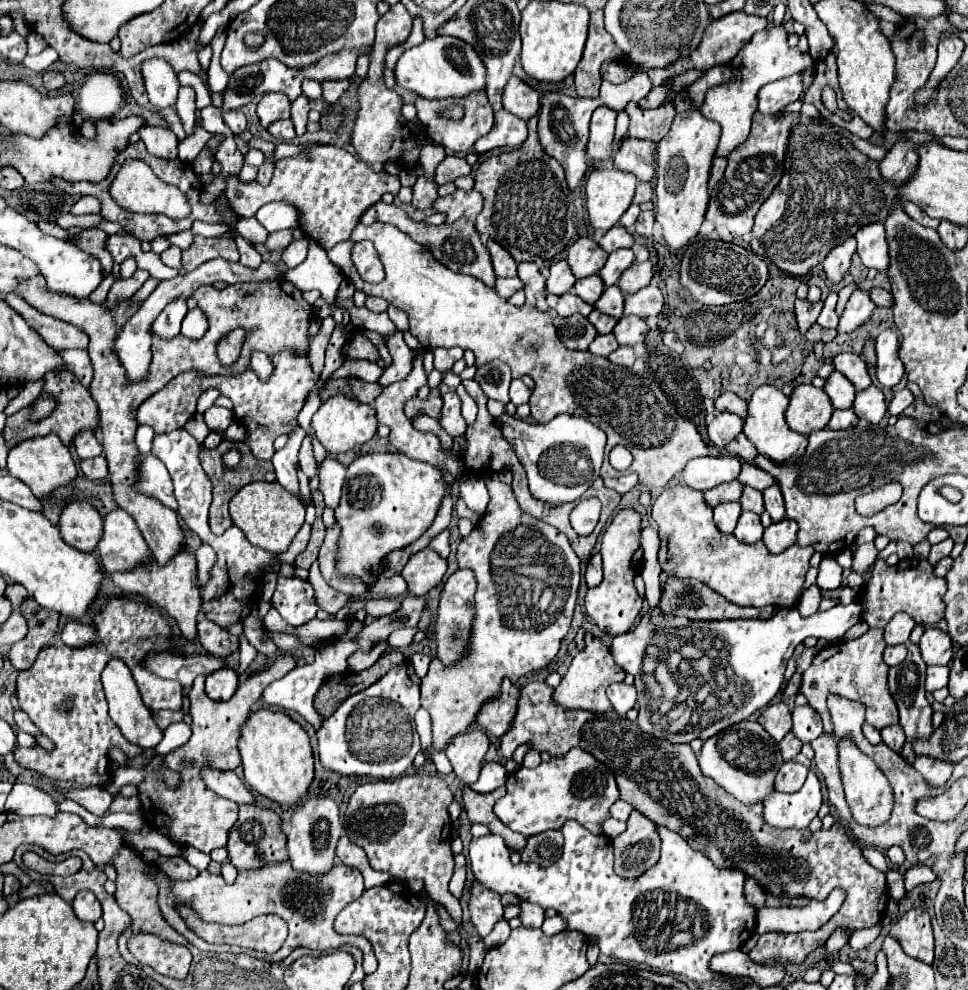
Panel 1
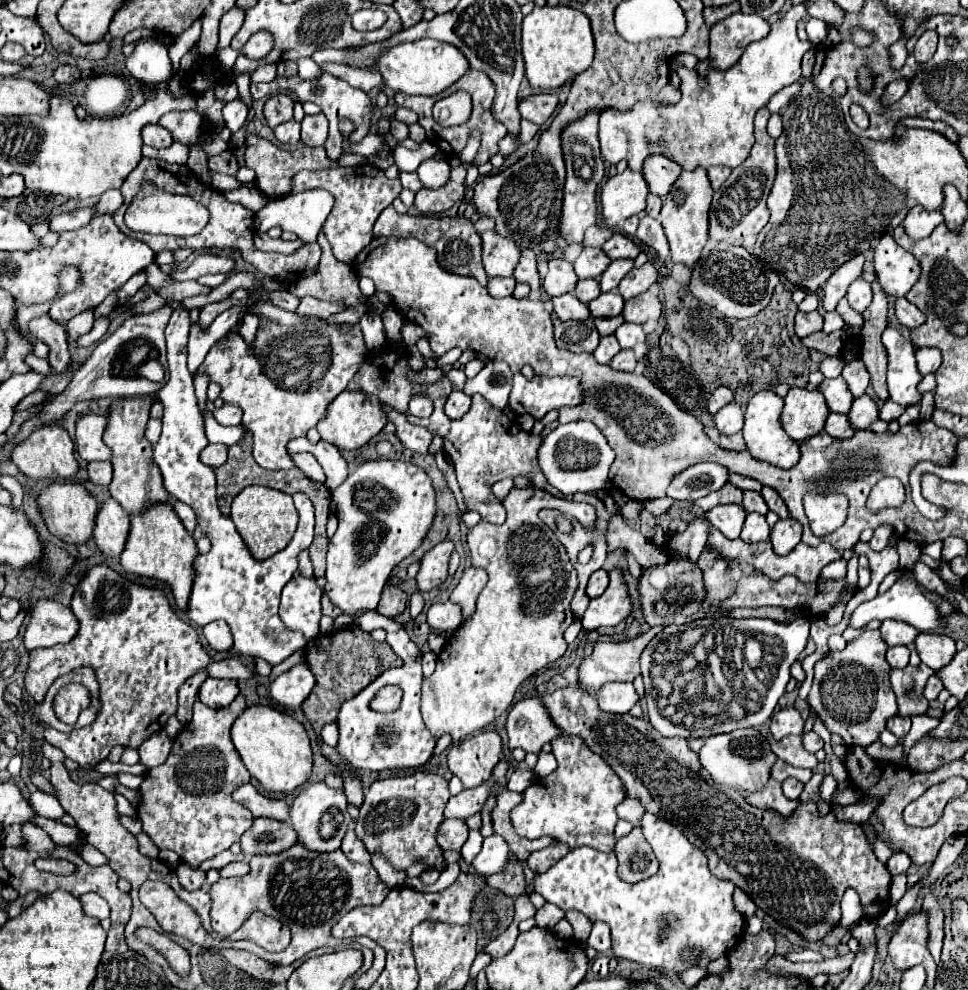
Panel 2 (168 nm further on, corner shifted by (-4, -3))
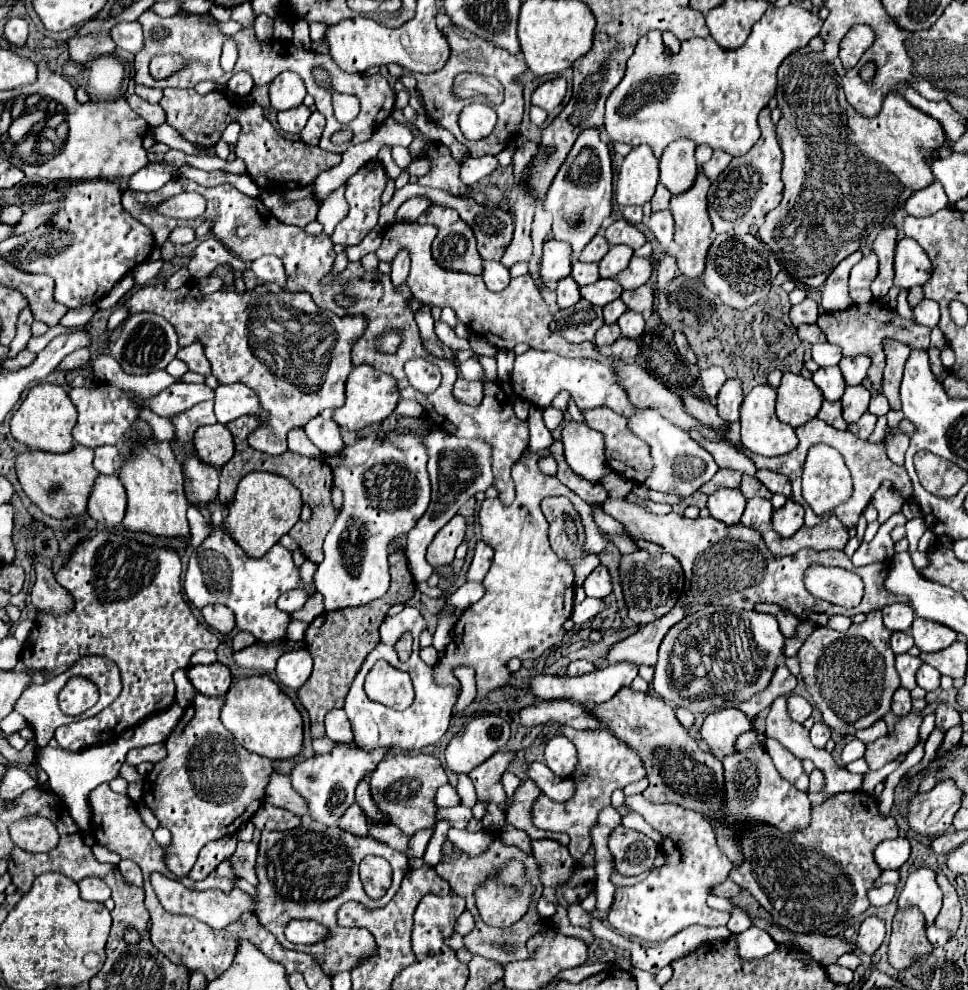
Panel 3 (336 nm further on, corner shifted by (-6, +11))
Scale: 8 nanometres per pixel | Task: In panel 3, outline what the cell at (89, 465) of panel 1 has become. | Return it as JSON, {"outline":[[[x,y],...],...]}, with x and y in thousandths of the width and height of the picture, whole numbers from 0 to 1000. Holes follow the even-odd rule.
{"outline":[[[105,449],[101,454],[97,454],[99,462],[97,462],[97,474],[101,478],[107,480],[116,480],[122,474],[122,452],[116,449]]]}

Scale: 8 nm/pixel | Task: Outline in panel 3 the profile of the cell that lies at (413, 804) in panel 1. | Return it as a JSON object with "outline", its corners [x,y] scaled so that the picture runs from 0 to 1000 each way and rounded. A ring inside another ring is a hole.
{"outline":[[[403,763],[399,765],[390,775],[388,779],[382,783],[382,799],[384,799],[384,805],[388,809],[388,813],[399,819],[405,827],[407,833],[411,833],[419,843],[428,843],[430,839],[436,839],[436,837],[444,837],[448,835],[448,823],[450,823],[450,813],[446,813],[446,805],[450,801],[450,797],[455,793],[463,791],[463,785],[457,777],[457,771],[446,765],[446,763]]]}

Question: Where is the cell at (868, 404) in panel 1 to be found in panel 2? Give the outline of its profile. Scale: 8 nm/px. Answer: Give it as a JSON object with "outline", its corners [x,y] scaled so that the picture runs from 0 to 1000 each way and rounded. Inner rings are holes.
{"outline":[[[893,397],[890,401],[882,403],[876,421],[878,421],[878,427],[882,433],[897,433],[907,423],[907,411],[905,411],[903,403]]]}

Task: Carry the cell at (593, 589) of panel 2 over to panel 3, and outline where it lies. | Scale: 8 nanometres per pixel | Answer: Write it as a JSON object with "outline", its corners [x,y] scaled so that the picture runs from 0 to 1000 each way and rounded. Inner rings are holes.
{"outline":[[[618,571],[607,581],[607,585],[603,587],[603,597],[607,603],[614,603],[614,605],[626,605],[632,599],[630,581],[628,581],[628,575],[624,571]]]}

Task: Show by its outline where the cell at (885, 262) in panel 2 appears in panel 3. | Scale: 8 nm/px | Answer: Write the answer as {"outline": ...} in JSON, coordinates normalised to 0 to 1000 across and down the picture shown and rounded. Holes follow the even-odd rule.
{"outline":[[[930,241],[926,247],[926,264],[924,264],[926,280],[924,280],[924,290],[919,296],[911,302],[913,308],[926,308],[926,298],[928,292],[940,292],[942,288],[955,288],[961,278],[963,278],[963,266],[955,252],[944,243],[944,241]]]}

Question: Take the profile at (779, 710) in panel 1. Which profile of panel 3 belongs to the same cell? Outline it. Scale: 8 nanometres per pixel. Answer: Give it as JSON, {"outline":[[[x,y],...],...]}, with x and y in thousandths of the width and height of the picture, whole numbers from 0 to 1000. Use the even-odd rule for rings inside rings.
{"outline":[[[816,702],[814,704],[814,720],[822,730],[831,730],[839,722],[839,712],[826,702]]]}

